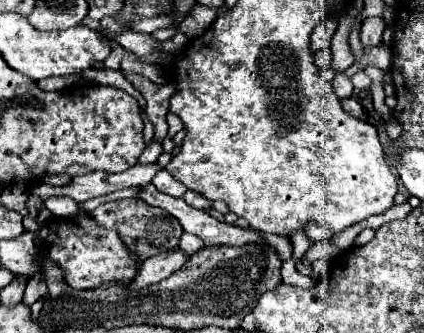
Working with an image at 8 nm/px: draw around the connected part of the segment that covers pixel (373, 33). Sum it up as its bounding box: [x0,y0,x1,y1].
[360,17,384,47]

